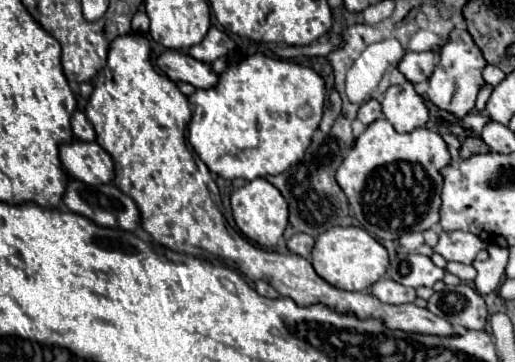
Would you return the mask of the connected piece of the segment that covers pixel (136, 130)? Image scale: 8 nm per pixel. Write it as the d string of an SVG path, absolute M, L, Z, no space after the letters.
M141 33L117 37L111 43L107 65L97 75L85 113L93 123L97 135L95 141L115 161L113 183L125 195L135 199L141 213L141 225L157 243L195 257L217 255L229 259L243 275L247 275L247 279L263 279L271 283L279 295L291 297L299 305L325 303L339 313L353 311L361 319L379 317L389 329L401 329L407 333L453 333L449 321L433 315L429 309L419 309L413 303L387 305L379 303L379 299L369 293L349 293L329 285L315 273L307 259L295 253L275 253L250 243L243 236L242 243L237 243L212 199L212 196L220 196L212 174L187 147L185 131L191 119L189 101L167 75L153 69L149 55L151 45Z

